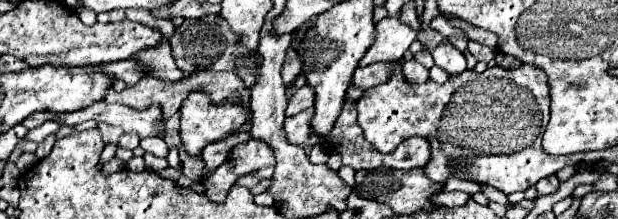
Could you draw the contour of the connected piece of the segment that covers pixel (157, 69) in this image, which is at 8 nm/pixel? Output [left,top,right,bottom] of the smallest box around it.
[133,41,185,81]

